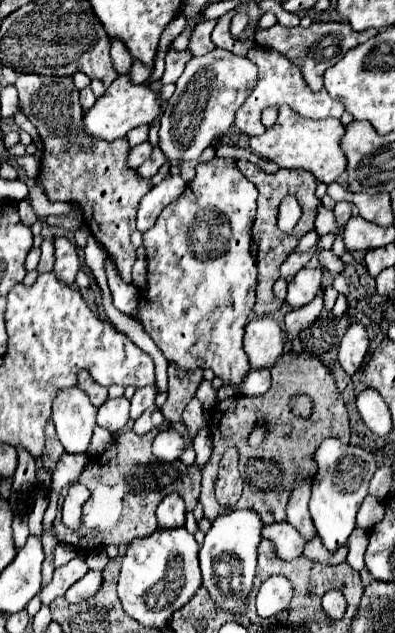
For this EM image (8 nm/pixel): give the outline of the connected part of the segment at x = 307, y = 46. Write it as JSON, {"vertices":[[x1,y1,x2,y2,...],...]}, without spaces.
{"vertices":[[314,22,308,28,296,26,296,28,286,28,286,26,272,26,268,30,262,30,256,34,256,44,260,46,268,46,278,50,280,54,284,54,286,58,290,58,304,74,306,84,318,92,322,88,322,76,326,72,326,68,334,66,350,48,358,46,360,42,366,42,368,38,376,36,376,30,364,30,364,32,356,32,352,30,348,24,344,22]]}

